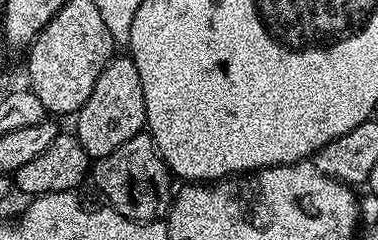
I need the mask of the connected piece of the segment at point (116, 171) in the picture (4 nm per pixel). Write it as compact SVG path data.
M149 132L124 140L116 152L97 159L92 166L92 182L93 178L99 192L110 201L107 202L109 209L120 212L133 222L157 222L170 213L172 175Z

